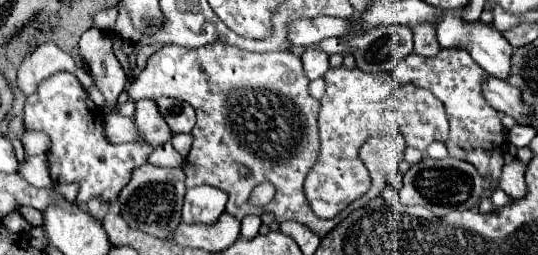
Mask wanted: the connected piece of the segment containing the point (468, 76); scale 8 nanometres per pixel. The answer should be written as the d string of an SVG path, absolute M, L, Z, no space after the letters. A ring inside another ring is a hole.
M449 47L441 49L433 57L425 55L421 57L417 53L409 53L397 63L391 75L400 83L412 83L430 90L443 103L445 115L449 119L449 137L445 141L449 155L475 165L479 175L491 181L491 185L485 185L481 199L491 197L491 193L497 189L503 169L503 155L507 149L507 129L503 127L497 111L483 97L481 85L487 79L485 69L471 59L465 47Z

